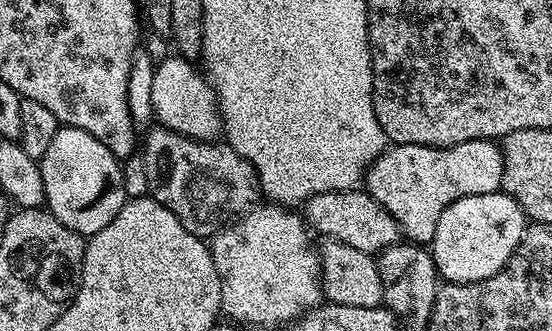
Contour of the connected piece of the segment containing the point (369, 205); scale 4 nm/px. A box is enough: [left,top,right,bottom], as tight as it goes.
[302,189,402,253]

